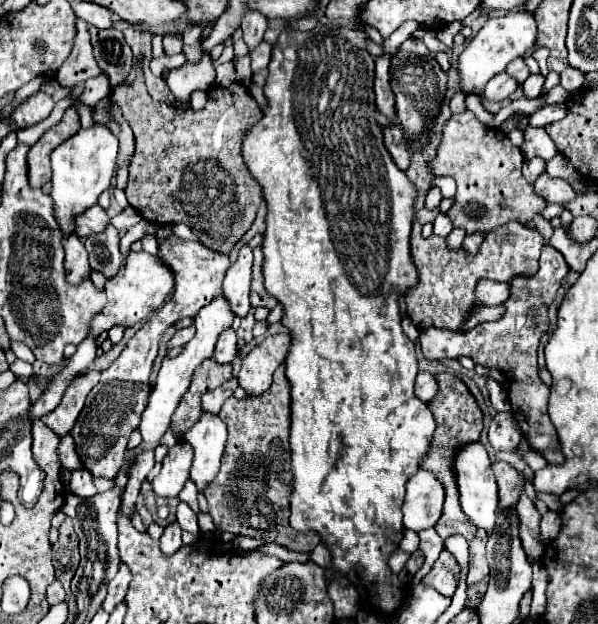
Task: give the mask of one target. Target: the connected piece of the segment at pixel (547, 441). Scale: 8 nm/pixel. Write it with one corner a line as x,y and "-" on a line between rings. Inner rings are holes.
545,246
539,260
539,272
535,274
535,278
515,278
515,282
511,282
511,296
505,302
507,312
501,320
479,324
469,332
427,328
427,330
421,330
421,336
419,336
421,352
427,360
443,360
443,358
455,360
455,358
467,356
475,364
495,366
497,370
507,374
509,402
511,402
513,416
523,436
529,440
529,444
537,452
543,452
545,448
559,450
555,426
551,424
547,414
549,388
539,378
537,348
539,348
541,336
549,328
547,308
553,302
555,292
559,290
559,282
567,272
569,272
569,266
565,264
565,258
553,246

